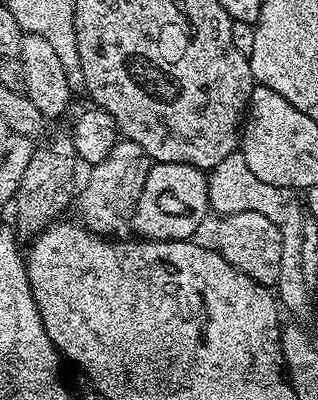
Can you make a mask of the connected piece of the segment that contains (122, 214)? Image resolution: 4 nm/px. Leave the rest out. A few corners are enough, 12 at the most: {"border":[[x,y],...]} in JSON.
{"border":[[124,138],[88,169],[75,200],[90,232],[128,225],[151,167]]}

